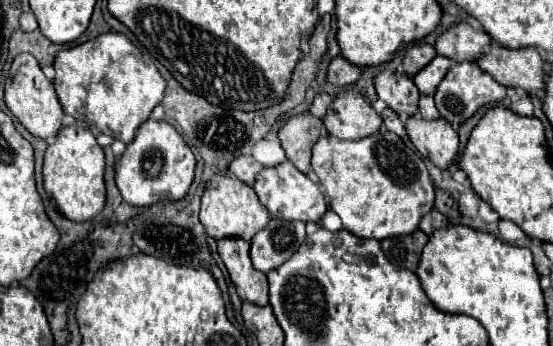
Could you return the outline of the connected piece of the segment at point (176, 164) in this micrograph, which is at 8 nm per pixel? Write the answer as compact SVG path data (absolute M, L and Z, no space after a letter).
M149 119L139 125L135 139L115 163L115 183L123 199L131 205L153 205L159 201L181 199L195 175L195 155L181 139L177 129L167 121Z

